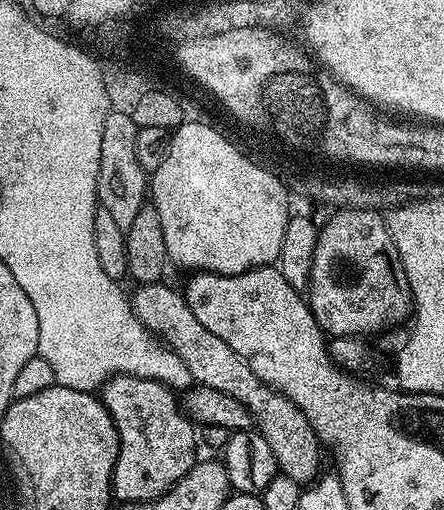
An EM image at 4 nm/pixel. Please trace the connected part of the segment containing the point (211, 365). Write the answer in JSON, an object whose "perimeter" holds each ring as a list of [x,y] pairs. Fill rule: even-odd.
{"perimeter":[[[164,281],[141,283],[135,288],[136,292],[131,292],[132,311],[138,321],[157,339],[171,347],[174,353],[178,353],[178,357],[182,357],[186,369],[190,369],[193,380],[199,386],[218,389],[246,405],[246,409],[252,414],[255,430],[266,437],[266,445],[270,445],[274,453],[279,474],[290,477],[301,485],[313,482],[322,471],[322,444],[308,418],[298,409],[298,405],[294,405],[294,401],[290,401],[273,387],[267,387],[256,376],[254,369],[250,369],[250,365],[246,365],[242,357],[238,357],[238,353],[234,353],[234,349],[230,349],[230,345],[222,341],[222,337],[214,337],[214,333],[210,333],[206,325],[201,325],[183,294],[166,284]]]}

